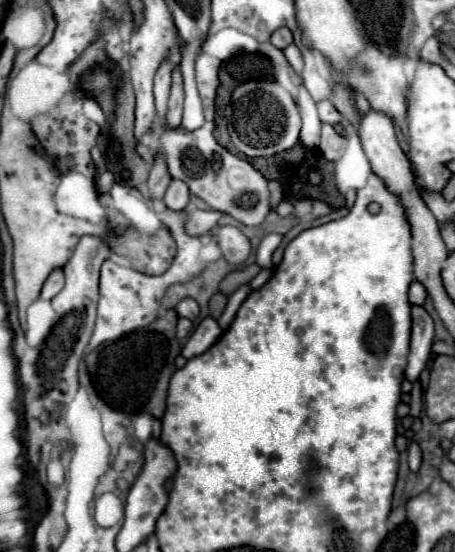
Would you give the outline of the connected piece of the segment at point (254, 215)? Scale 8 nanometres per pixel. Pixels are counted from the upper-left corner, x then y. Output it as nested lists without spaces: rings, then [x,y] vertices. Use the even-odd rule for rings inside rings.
[[[170,52],[156,72],[154,96],[156,96],[158,120],[152,124],[152,132],[148,136],[150,148],[154,152],[164,152],[172,178],[186,182],[190,186],[190,192],[202,198],[210,208],[226,212],[246,226],[262,224],[262,220],[270,212],[268,180],[262,176],[262,172],[254,168],[254,164],[250,164],[248,160],[228,154],[228,150],[220,146],[214,134],[208,130],[188,132],[184,128],[176,128],[176,130],[166,128],[164,120],[166,120],[166,108],[168,108],[168,96],[170,96],[170,84],[172,84],[172,70],[178,64],[180,64],[180,52]]]

